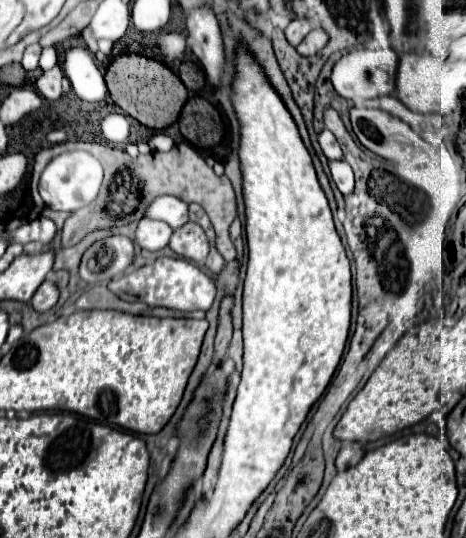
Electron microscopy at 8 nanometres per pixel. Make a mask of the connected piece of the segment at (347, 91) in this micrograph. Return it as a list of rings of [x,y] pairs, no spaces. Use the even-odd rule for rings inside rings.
[[[392,48],[380,50],[356,50],[344,54],[332,68],[330,82],[338,96],[352,100],[352,98],[378,98],[394,92],[396,84],[396,70],[398,70],[398,54]]]

